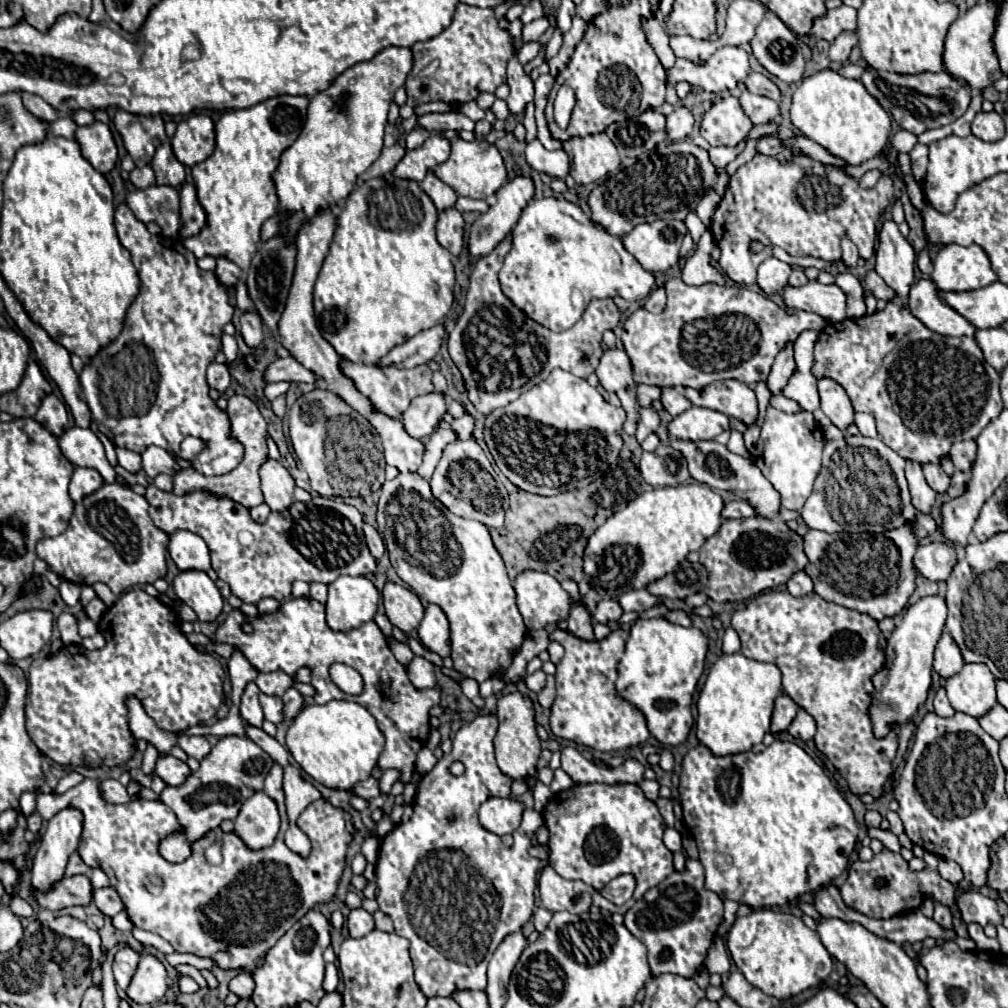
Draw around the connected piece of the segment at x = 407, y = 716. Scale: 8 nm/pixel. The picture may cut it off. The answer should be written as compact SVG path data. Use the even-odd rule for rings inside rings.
M293 598L279 606L273 614L259 614L255 618L245 616L241 610L231 610L223 624L215 632L215 642L225 642L239 650L259 672L283 670L291 678L299 666L311 670L311 686L315 688L313 700L325 704L329 700L351 700L367 708L377 720L379 730L385 736L385 748L379 756L377 766L381 770L399 770L399 782L409 784L415 770L415 756L429 740L429 710L441 702L441 686L419 690L409 682L405 666L395 660L389 650L389 642L371 620L353 628L351 632L335 632L325 622L325 606L313 598ZM243 624L253 626L253 634L243 632ZM341 662L353 666L363 676L363 692L357 696L345 694L329 676L329 664Z

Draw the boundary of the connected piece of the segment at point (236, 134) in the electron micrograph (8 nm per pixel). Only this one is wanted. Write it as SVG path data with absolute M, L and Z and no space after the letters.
M279 96L261 102L247 112L225 112L215 124L217 144L209 160L193 166L193 178L199 202L207 212L207 228L213 238L207 248L207 230L201 230L193 238L181 238L183 246L197 258L203 256L225 256L243 270L249 268L255 246L259 244L261 224L275 216L277 194L271 180L279 156L289 148L305 126L307 118L307 96Z

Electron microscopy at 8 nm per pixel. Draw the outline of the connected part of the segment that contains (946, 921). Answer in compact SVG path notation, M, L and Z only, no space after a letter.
M934 901L934 907L933 920L939 922L941 926L945 926L945 928L951 928L951 912L949 912L949 908L937 901Z

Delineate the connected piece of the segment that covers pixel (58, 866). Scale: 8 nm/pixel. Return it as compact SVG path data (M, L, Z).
M65 808L49 820L31 862L31 884L35 888L49 888L61 880L69 854L77 850L81 826L81 812L73 808Z

